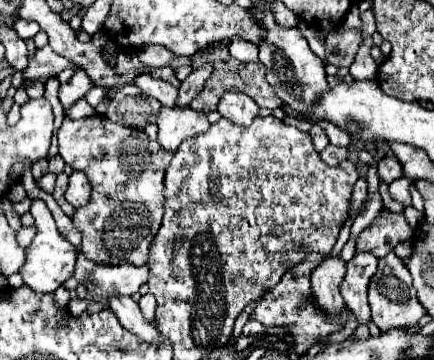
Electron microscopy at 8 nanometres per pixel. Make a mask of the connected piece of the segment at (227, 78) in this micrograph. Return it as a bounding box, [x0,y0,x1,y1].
[192,50,283,110]

